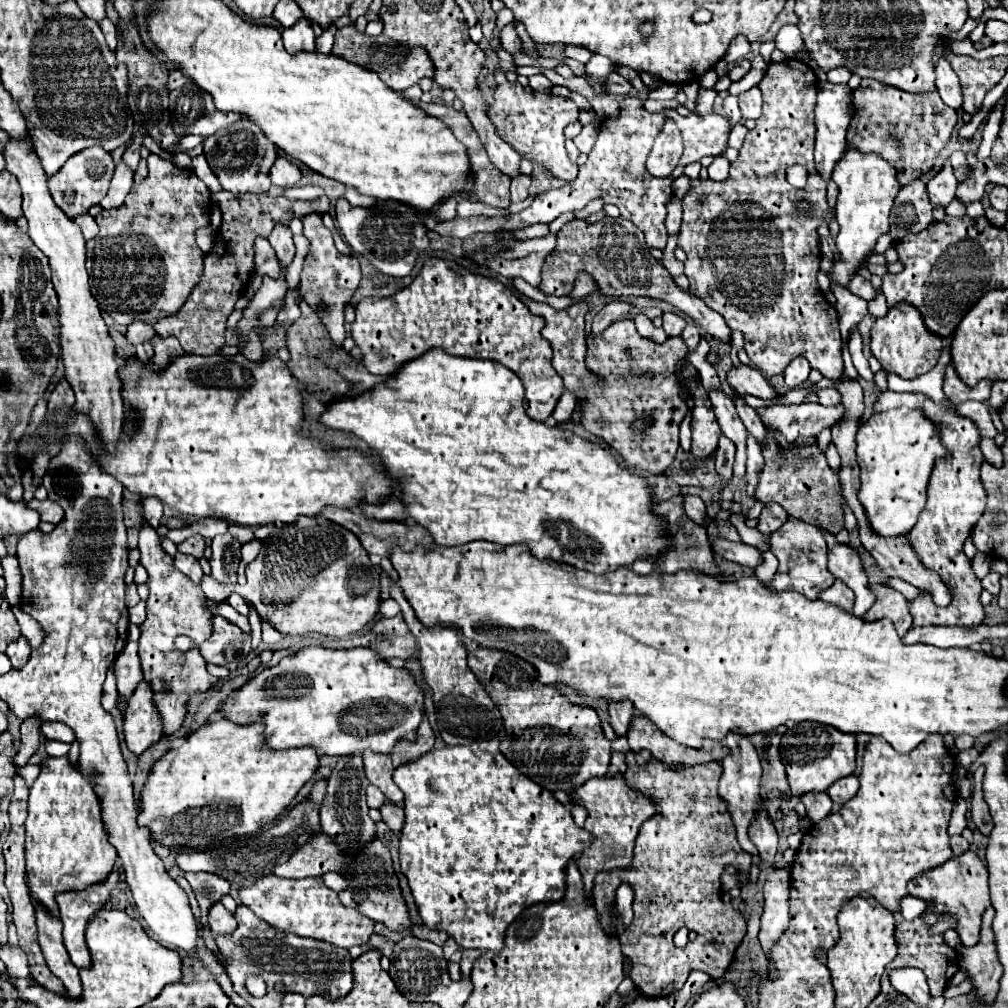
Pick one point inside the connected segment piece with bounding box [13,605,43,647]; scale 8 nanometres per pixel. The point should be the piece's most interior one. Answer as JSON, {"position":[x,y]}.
{"position":[30,628]}

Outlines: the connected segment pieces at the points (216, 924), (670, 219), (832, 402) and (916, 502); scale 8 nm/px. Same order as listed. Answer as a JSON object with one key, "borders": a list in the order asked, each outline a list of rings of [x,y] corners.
{"borders":[[[[215,903],[209,911],[209,927],[213,935],[223,935],[223,933],[233,933],[235,931],[235,917],[229,913],[221,903]]],[[[671,199],[667,203],[667,231],[669,235],[679,233],[679,225],[681,225],[681,201],[679,199]]],[[[823,389],[817,393],[819,403],[824,406],[837,406],[841,401],[841,396],[836,389]]],[[[891,409],[873,415],[857,431],[857,463],[861,469],[859,501],[869,527],[881,537],[907,535],[927,501],[927,483],[935,459],[945,455],[939,429],[921,411]]]]}

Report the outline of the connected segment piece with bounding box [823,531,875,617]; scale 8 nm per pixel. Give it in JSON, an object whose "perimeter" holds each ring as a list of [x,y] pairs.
{"perimeter":[[[823,531],[829,545],[829,571],[841,579],[855,593],[855,615],[865,615],[867,609],[875,603],[875,595],[869,591],[869,577],[861,565],[861,557],[849,545],[841,545],[835,535]]]}

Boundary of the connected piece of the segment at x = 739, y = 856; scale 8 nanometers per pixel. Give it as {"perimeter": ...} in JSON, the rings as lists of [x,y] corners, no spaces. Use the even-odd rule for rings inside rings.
{"perimeter":[[[649,763],[645,767],[633,765],[625,773],[625,781],[631,789],[639,791],[641,795],[649,795],[647,799],[655,803],[659,809],[651,819],[648,819],[640,827],[635,840],[633,859],[629,869],[615,869],[615,871],[601,871],[595,877],[595,887],[593,887],[593,901],[595,909],[599,913],[599,923],[607,933],[617,935],[621,941],[621,951],[623,955],[631,961],[629,977],[639,989],[639,993],[647,999],[659,999],[659,997],[669,997],[671,993],[679,991],[689,973],[699,969],[707,973],[713,979],[721,979],[727,971],[727,967],[733,961],[733,955],[737,947],[741,945],[745,937],[745,919],[741,913],[733,909],[733,905],[725,905],[721,901],[721,883],[719,877],[725,871],[725,867],[735,867],[737,871],[749,871],[751,865],[751,855],[745,853],[735,837],[735,825],[731,821],[731,815],[727,813],[727,807],[723,799],[717,795],[717,781],[722,774],[721,763],[703,763],[695,767],[685,767],[683,773],[671,771],[665,765],[659,763]],[[621,883],[631,885],[635,899],[633,899],[633,923],[629,927],[623,925],[621,915],[617,915],[617,923],[613,925],[613,907],[615,907],[615,891]],[[687,927],[689,931],[697,933],[695,941],[689,941],[687,947],[679,949],[673,945],[673,935],[681,929]]]}

